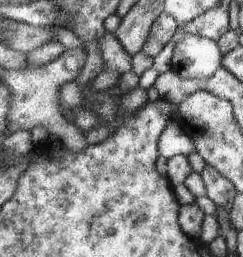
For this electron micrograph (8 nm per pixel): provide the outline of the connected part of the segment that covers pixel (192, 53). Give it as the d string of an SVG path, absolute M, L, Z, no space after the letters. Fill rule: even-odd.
M184 35L176 44L171 70L183 79L207 79L221 65L217 41L202 35Z

